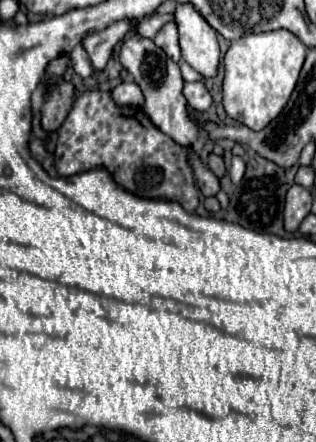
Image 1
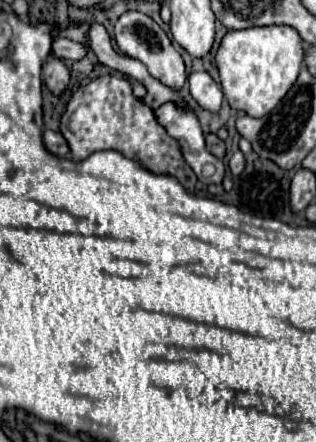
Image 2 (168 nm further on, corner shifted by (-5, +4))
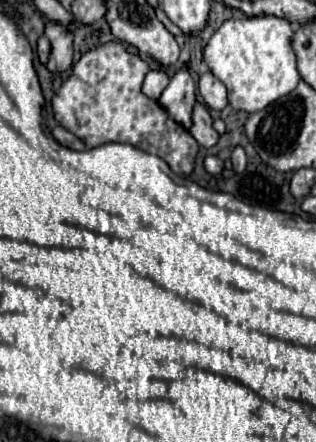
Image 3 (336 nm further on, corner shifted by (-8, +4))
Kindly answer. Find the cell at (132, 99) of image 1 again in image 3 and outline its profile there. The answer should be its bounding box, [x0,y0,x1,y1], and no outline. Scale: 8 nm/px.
[142,70,168,100]

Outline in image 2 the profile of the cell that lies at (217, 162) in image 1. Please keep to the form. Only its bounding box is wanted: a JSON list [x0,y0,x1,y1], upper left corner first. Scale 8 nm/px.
[205,134,225,158]

